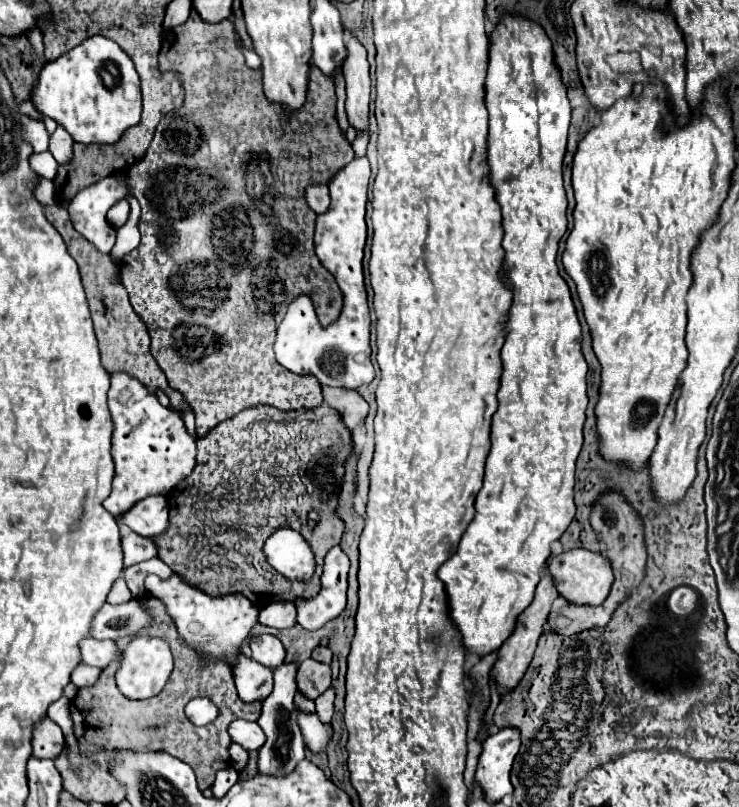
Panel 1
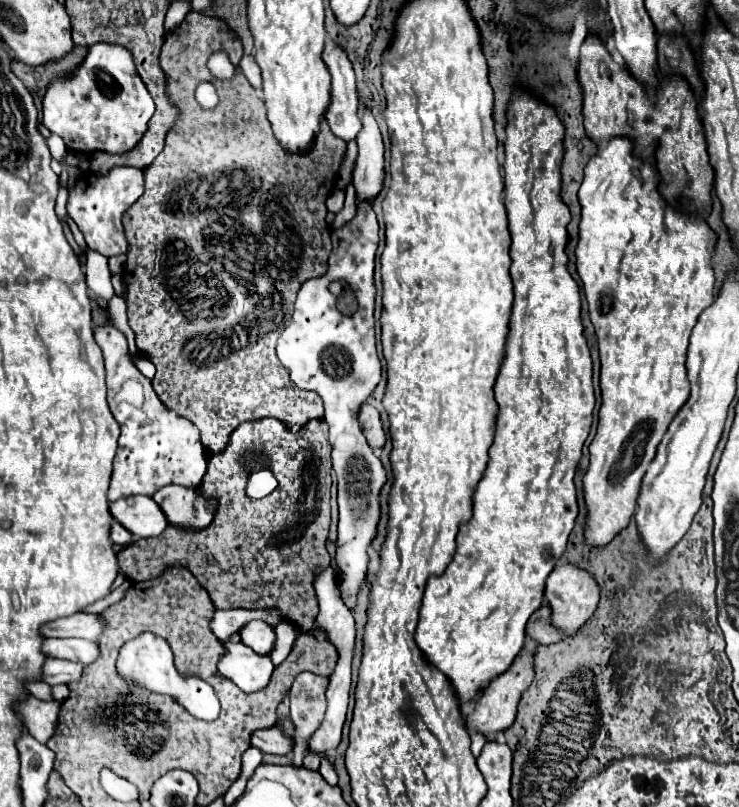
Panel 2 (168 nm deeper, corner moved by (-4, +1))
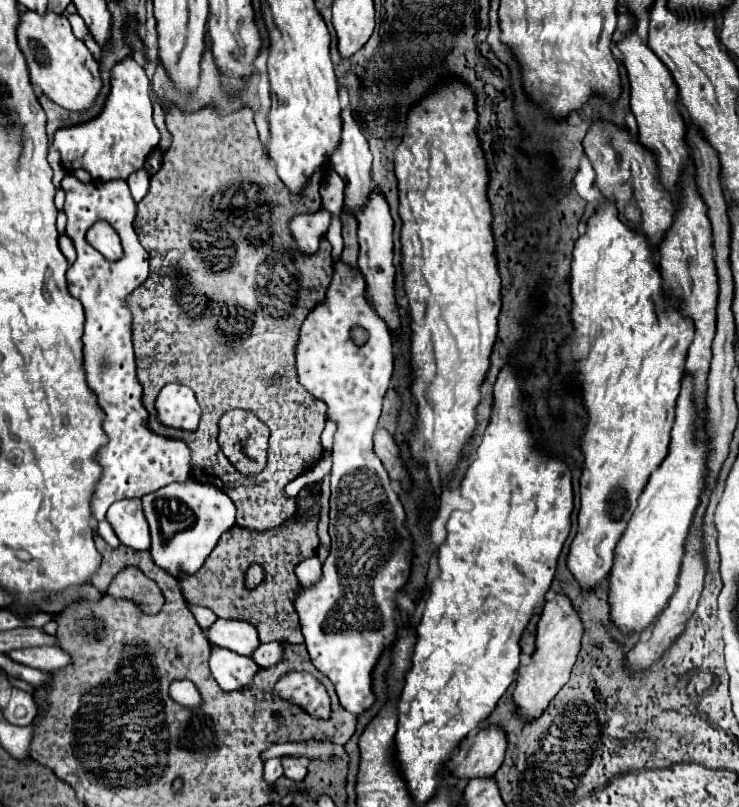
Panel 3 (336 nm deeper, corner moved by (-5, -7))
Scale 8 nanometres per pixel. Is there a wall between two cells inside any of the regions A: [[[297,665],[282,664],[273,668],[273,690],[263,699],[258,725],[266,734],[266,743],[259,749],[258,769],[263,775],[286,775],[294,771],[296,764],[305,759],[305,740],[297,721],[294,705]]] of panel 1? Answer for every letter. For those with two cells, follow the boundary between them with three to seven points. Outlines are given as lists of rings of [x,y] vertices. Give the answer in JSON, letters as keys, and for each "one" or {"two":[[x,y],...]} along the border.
{"A":"one"}

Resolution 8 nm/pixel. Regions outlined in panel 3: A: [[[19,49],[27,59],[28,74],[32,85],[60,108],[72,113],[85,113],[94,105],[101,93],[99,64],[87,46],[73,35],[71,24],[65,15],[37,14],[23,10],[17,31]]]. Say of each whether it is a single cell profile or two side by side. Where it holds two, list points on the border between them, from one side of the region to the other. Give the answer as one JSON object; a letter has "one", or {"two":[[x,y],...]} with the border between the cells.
{"A":"one"}

